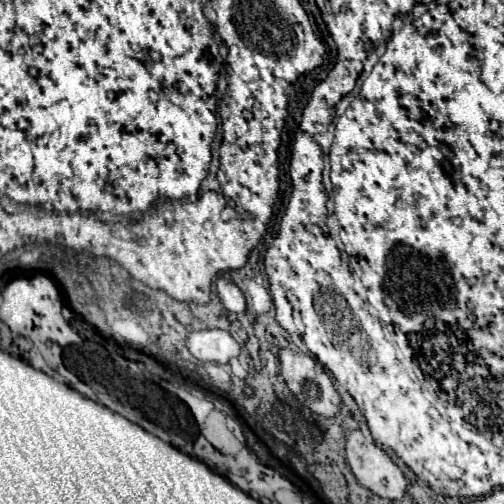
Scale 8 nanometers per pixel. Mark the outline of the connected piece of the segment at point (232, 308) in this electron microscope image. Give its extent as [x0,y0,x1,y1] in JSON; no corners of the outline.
[216,276,246,314]

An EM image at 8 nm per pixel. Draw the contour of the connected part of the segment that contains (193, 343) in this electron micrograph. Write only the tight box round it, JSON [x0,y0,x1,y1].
[188,330,240,364]

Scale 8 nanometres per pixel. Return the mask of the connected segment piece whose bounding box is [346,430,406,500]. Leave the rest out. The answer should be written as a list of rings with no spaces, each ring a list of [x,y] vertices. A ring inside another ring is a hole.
[[[352,430],[348,434],[348,440],[346,440],[346,458],[348,458],[348,464],[350,464],[356,480],[362,486],[366,486],[368,490],[372,490],[374,494],[378,494],[382,498],[402,500],[404,490],[406,490],[406,478],[404,478],[402,470],[392,462],[392,458],[378,444],[368,442],[360,430]]]

